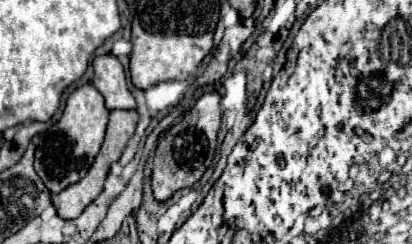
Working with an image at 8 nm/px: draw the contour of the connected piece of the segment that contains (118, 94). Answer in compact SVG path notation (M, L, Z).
M113 55L93 59L93 85L105 97L105 107L113 109L135 109L135 99L127 89L123 65Z

